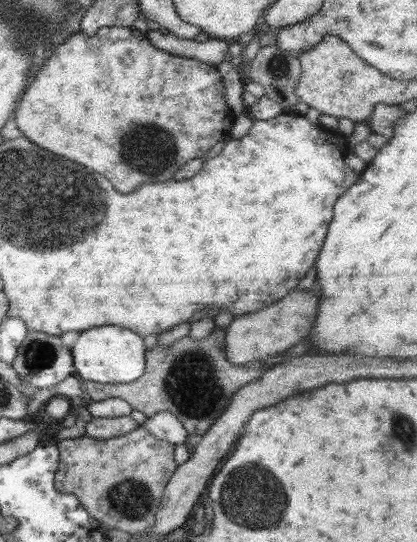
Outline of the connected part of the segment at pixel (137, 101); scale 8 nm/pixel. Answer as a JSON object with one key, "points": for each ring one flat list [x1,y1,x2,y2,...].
{"points":[[134,26,101,27,94,37,80,31,42,65,42,73,18,101,16,125,38,147,106,175,120,193,132,193,142,183,172,179,186,161,204,157,210,147,229,137,236,115,225,102,225,87,216,69,197,59,160,51]]}

